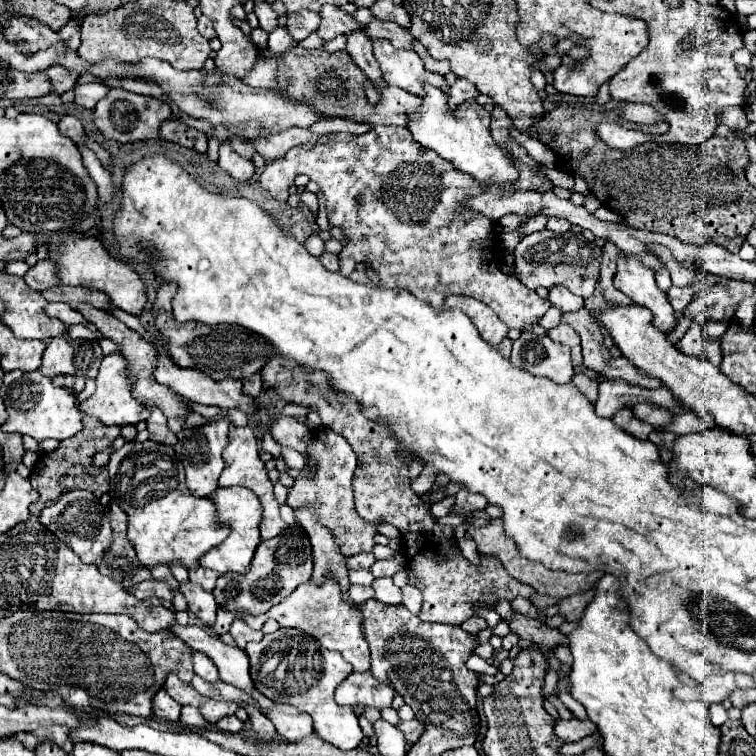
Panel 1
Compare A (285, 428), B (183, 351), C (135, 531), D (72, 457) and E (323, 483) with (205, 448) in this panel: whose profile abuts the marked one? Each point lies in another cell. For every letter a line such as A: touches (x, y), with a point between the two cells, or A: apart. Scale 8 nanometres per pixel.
A: apart
B: apart
C: touches (185, 476)
D: apart
E: apart

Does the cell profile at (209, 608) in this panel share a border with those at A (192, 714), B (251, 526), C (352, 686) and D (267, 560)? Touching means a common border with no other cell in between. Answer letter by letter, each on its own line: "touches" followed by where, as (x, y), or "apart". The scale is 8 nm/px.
A: apart
B: apart
C: apart
D: touches (214, 599)

